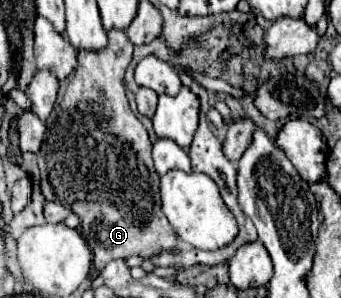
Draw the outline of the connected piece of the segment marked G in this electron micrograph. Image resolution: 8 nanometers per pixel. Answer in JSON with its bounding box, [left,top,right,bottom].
[38,30,178,270]

